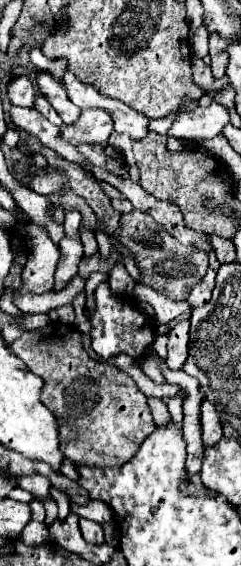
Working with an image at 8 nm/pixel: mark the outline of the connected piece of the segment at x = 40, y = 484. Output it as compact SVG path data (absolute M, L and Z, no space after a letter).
M38 474L19 476L19 478L17 478L17 486L23 488L23 490L27 490L27 492L31 492L31 494L35 496L35 499L39 501L52 499L49 493L50 482L44 476Z

